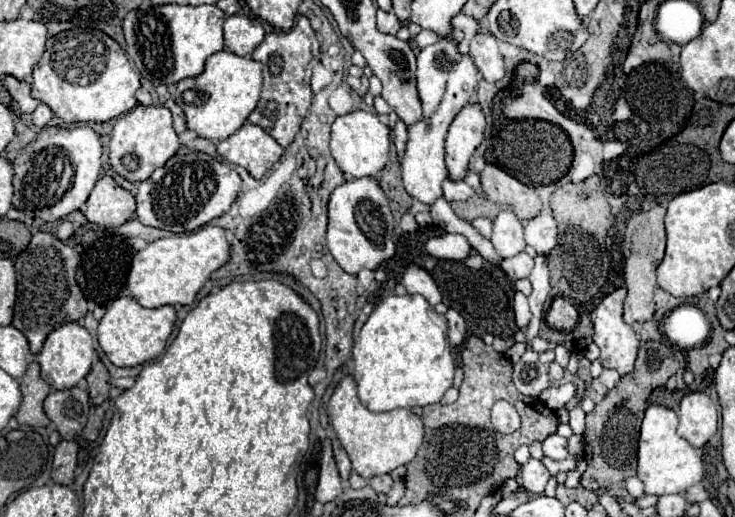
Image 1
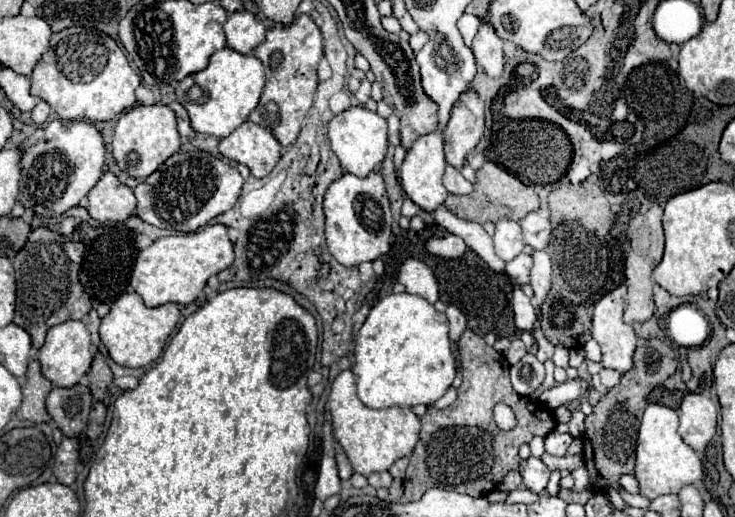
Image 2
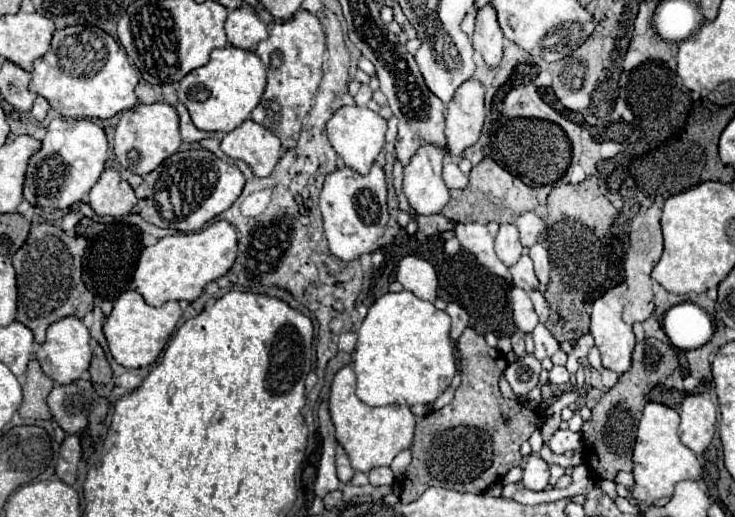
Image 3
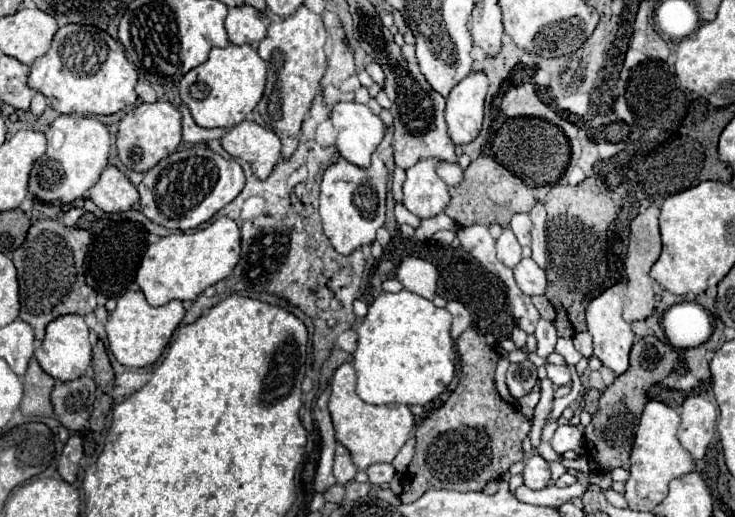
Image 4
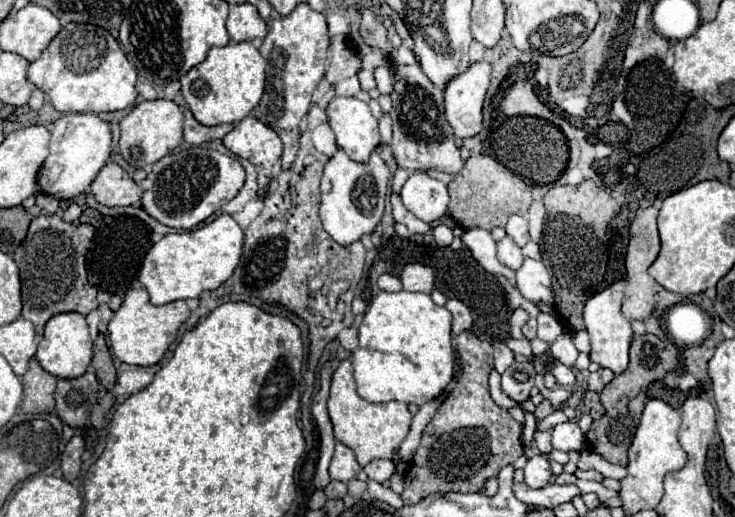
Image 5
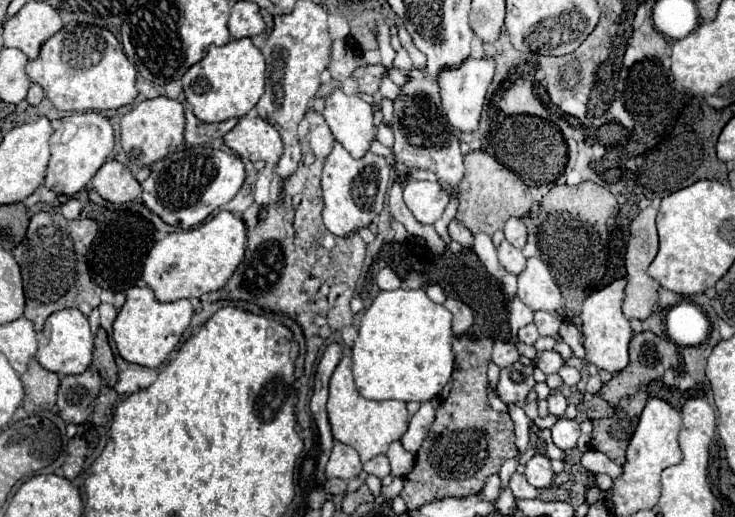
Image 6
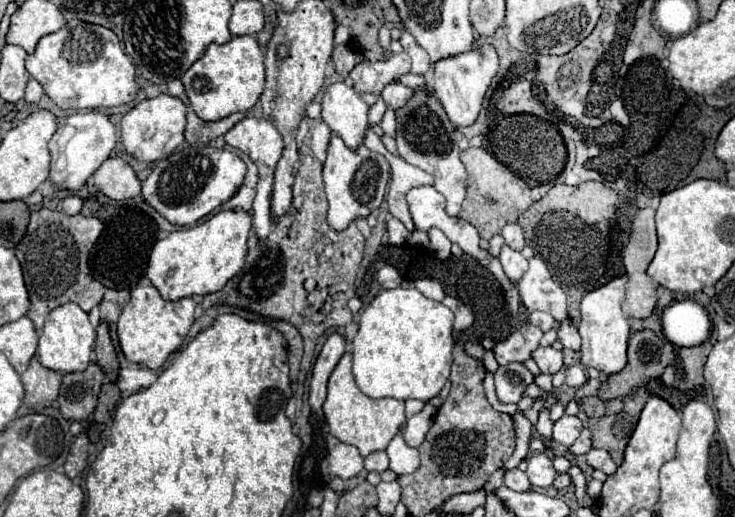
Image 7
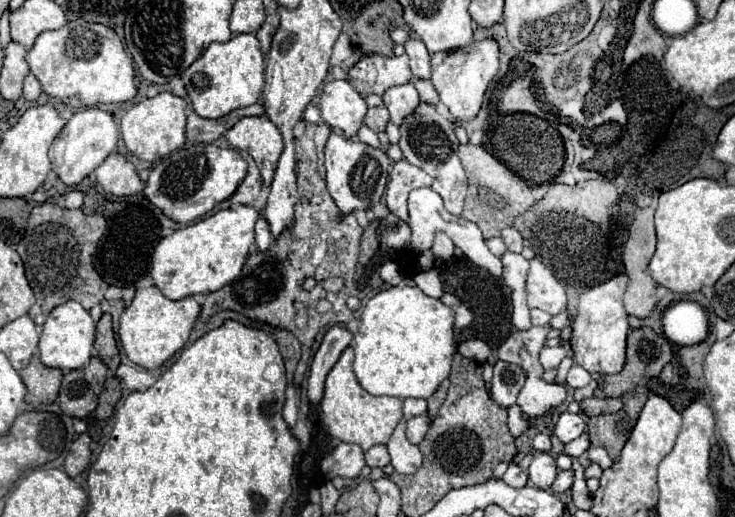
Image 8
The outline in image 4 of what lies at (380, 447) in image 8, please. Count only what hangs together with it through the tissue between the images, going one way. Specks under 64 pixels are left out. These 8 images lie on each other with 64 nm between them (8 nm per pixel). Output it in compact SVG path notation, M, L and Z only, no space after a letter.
M382 462L372 464L372 466L366 468L366 474L368 474L368 478L370 478L370 484L376 484L376 486L388 484L388 482L392 480L394 472L396 472L396 470L394 470L392 464L382 464Z

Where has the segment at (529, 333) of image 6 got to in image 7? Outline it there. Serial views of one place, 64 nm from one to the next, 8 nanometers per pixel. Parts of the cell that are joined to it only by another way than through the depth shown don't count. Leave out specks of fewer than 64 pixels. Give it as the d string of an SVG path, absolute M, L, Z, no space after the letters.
M532 324L518 328L510 338L495 344L493 352L498 364L505 366L510 362L526 362L528 358L532 358L532 352L540 346L542 334L544 332Z

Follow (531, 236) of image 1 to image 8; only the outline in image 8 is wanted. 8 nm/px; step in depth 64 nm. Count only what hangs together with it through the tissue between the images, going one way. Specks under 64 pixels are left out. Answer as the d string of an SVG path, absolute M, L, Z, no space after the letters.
M506 228L506 230L502 230L502 240L506 242L506 248L510 250L510 252L516 252L516 254L520 254L522 252L522 236L520 236L520 232L516 230L516 228Z

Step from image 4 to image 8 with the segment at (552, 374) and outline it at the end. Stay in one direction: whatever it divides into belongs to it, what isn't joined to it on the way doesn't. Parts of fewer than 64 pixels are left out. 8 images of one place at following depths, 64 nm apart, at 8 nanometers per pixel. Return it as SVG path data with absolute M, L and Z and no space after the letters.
M574 364L574 366L570 368L570 372L568 372L568 380L566 380L566 384L572 386L572 388L584 388L584 386L590 384L590 380L592 380L590 372L586 372L582 366Z

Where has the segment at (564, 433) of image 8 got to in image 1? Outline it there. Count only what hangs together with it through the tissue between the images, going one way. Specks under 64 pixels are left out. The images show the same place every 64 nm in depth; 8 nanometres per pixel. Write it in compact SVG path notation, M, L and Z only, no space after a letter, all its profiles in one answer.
M550 434L550 436L542 442L542 446L544 446L544 454L546 454L548 458L552 458L552 460L564 460L564 458L568 456L568 450L566 450L568 440L562 438L560 434Z

